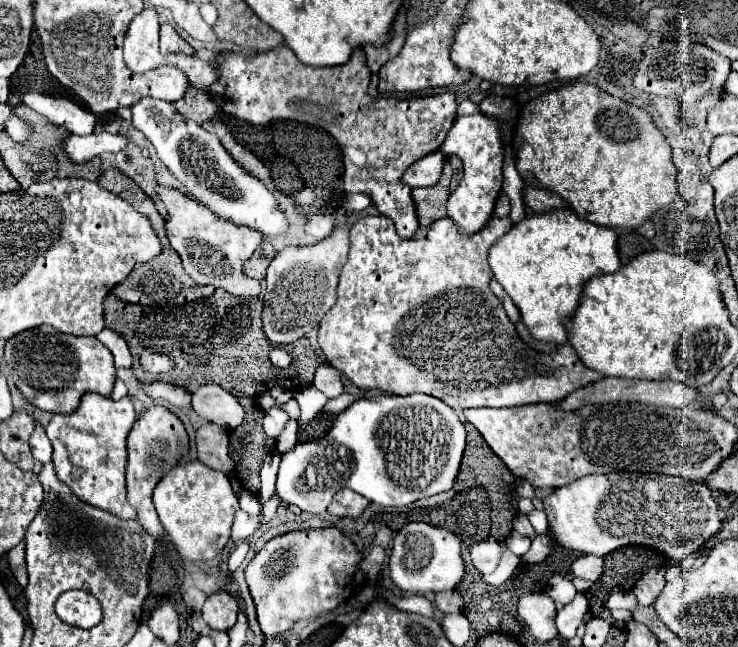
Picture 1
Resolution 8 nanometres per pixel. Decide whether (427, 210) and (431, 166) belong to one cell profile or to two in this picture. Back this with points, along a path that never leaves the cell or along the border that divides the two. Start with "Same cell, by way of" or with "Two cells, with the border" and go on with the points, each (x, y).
Two cells, with the border (412, 189), (419, 187), (430, 187), (438, 184), (438, 182), (441, 180), (443, 169), (445, 168), (445, 163), (447, 161)

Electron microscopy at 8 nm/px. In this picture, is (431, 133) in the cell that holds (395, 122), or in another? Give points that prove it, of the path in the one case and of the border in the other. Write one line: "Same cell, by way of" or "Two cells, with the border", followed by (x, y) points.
Same cell, by way of (414, 140)

